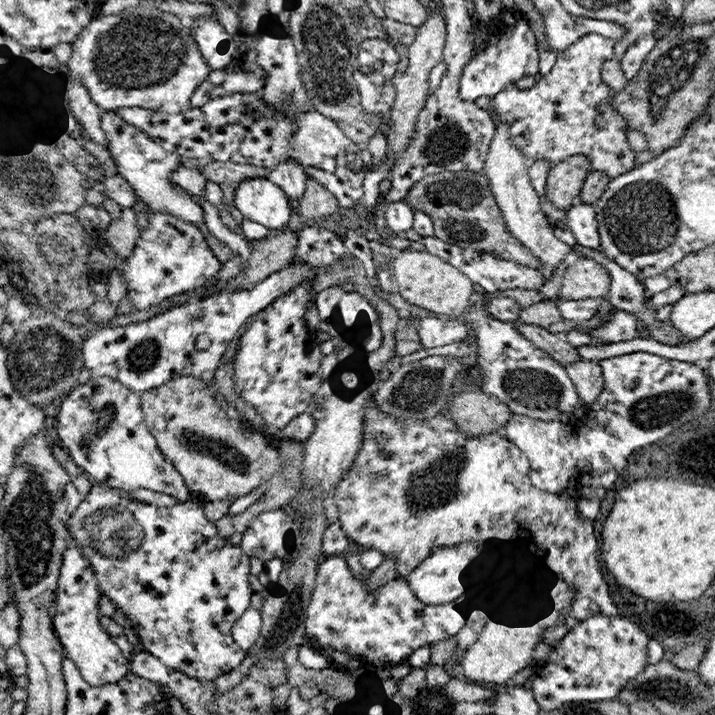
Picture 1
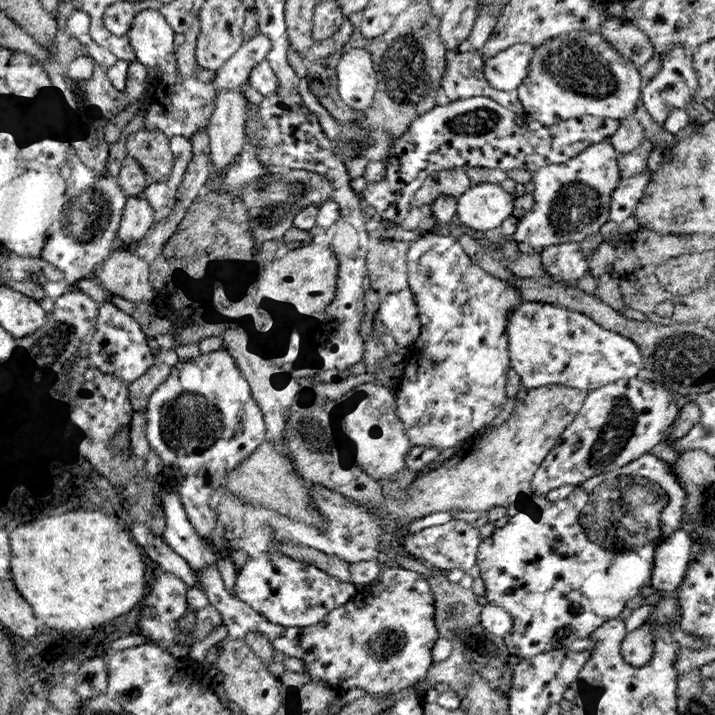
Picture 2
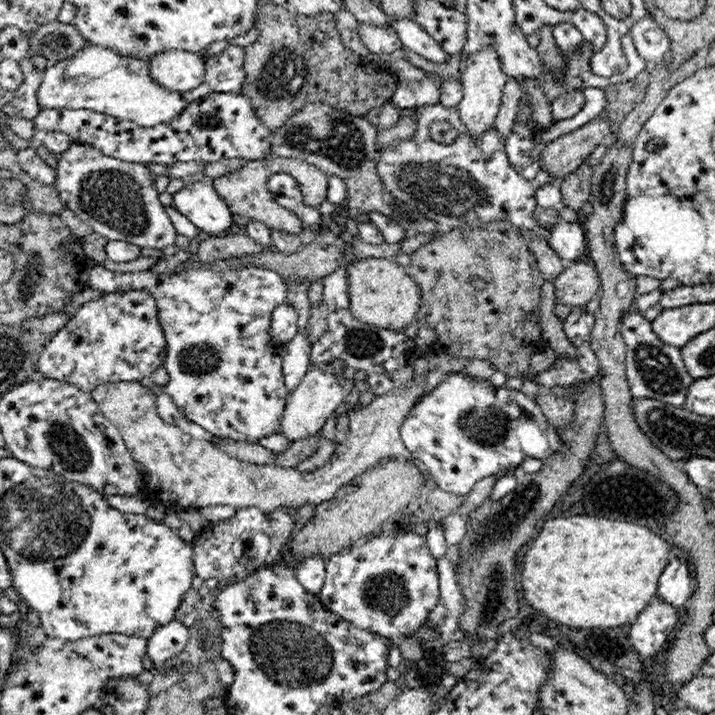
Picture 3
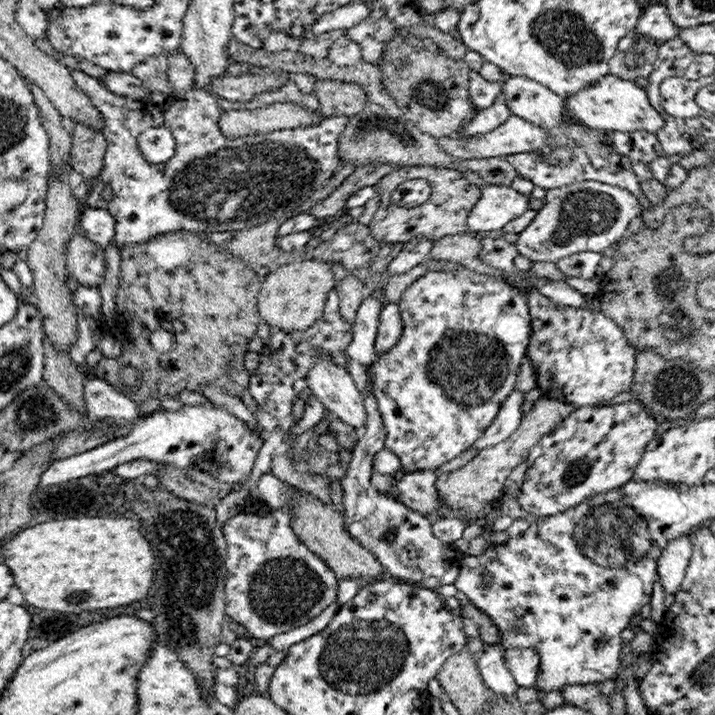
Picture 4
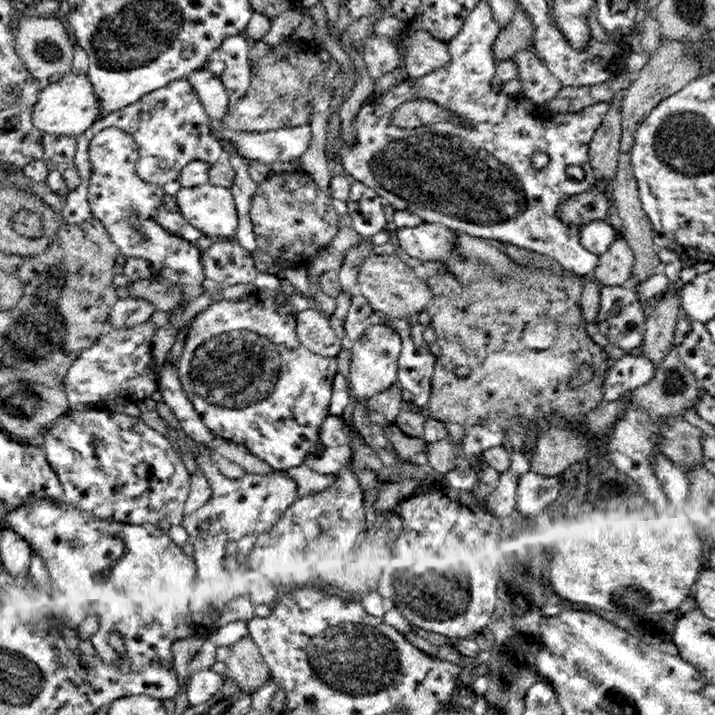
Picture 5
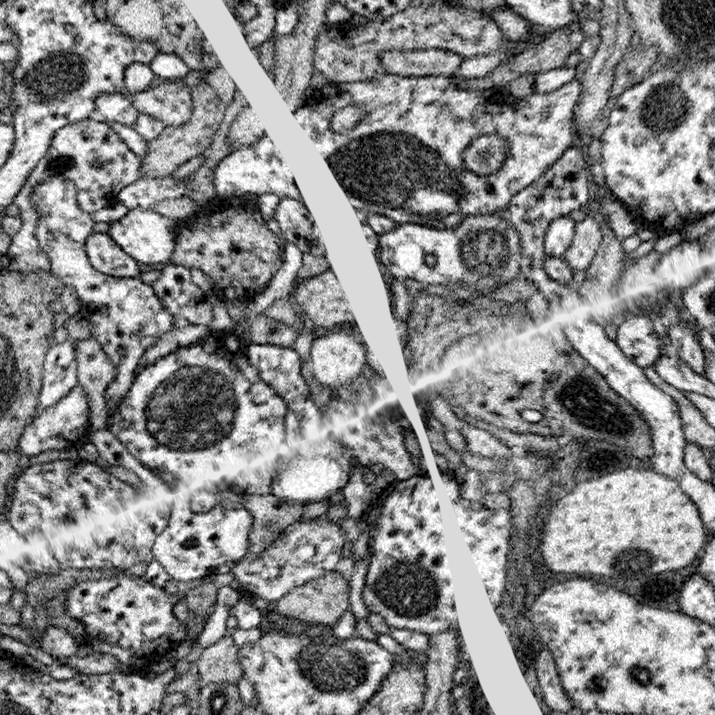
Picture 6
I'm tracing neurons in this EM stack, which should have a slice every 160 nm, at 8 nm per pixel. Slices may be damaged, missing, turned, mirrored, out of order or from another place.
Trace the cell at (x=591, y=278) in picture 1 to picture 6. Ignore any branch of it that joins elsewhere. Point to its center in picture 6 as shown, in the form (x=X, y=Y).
(x=587, y=240)

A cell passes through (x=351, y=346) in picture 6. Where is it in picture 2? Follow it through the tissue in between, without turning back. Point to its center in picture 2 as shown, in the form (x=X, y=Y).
(x=378, y=444)

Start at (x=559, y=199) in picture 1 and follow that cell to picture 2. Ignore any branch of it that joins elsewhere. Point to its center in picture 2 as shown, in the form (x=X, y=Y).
(x=152, y=150)

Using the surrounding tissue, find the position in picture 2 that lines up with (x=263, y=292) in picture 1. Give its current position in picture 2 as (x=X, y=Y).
(x=483, y=298)

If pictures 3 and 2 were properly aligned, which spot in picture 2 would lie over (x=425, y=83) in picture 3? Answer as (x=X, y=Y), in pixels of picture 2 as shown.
(x=274, y=77)

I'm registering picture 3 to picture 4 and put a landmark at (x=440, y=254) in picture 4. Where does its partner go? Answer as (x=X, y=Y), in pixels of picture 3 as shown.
(x=244, y=257)

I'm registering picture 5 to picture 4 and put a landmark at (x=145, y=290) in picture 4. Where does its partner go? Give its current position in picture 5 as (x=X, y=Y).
(x=549, y=290)

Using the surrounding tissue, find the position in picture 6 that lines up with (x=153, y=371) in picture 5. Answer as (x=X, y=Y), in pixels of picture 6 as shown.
(x=104, y=415)

